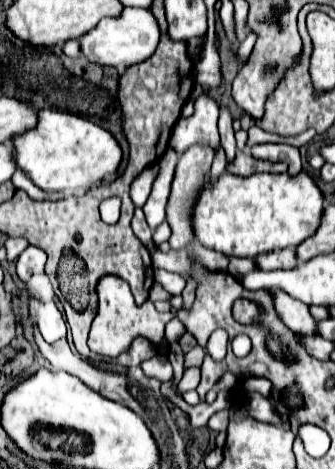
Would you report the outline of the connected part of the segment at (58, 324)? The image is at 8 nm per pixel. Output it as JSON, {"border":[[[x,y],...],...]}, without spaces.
{"border":[[[41,300],[39,308],[37,308],[37,320],[39,320],[41,334],[49,344],[63,338],[63,328],[67,328],[67,326],[65,326],[65,320],[63,320],[59,308],[55,306],[55,302]]]}

